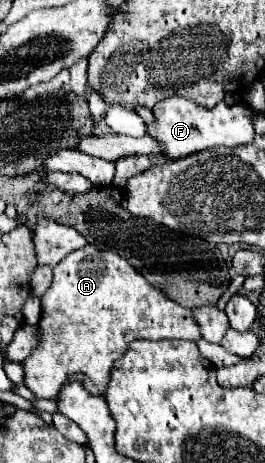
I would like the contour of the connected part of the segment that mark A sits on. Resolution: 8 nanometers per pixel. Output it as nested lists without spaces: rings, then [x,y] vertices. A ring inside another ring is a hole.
[[[87,244],[57,264],[53,274],[53,284],[41,298],[39,346],[23,362],[25,386],[37,398],[55,398],[73,372],[89,376],[105,396],[115,360],[135,340],[201,340],[191,310],[147,284],[145,276],[115,252]]]

